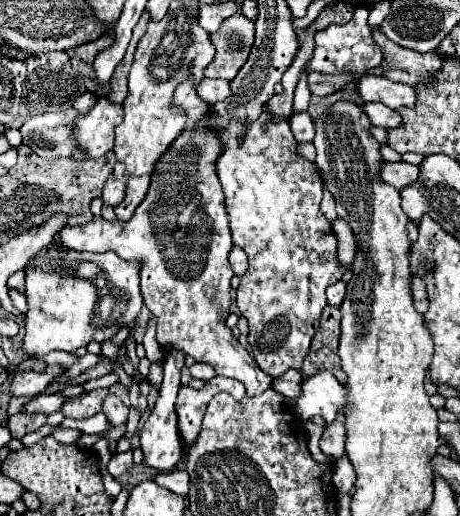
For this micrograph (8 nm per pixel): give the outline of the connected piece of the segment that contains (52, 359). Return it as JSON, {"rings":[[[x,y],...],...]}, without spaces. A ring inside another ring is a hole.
{"rings":[[[51,352],[47,356],[43,356],[43,360],[49,366],[63,366],[63,368],[71,368],[75,362],[79,362],[79,356],[67,354],[67,352]]]}

